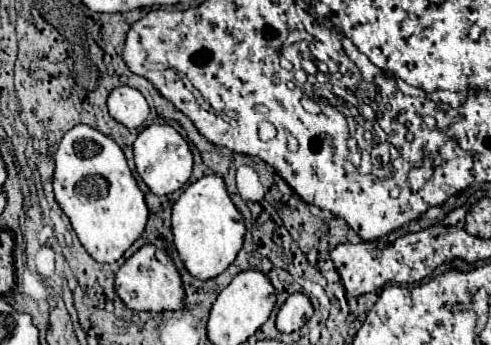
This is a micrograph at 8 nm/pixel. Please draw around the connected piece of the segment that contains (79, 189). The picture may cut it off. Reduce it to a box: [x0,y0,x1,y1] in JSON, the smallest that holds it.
[53,125,149,263]

